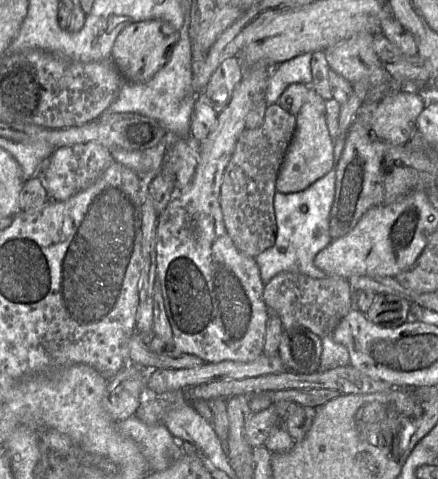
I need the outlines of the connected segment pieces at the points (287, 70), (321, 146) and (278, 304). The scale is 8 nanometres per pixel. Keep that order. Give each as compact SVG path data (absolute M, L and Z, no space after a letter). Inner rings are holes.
M306 52L272 67L264 93L268 104L277 104L281 94L292 83L303 83L307 85L311 84L311 57L312 52Z
M314 89L297 113L296 128L278 172L275 189L282 194L305 190L334 166L334 139L329 133L324 99Z
M281 272L265 285L263 300L269 316L277 315L284 330L302 326L322 338L330 335L352 310L352 295L356 293L350 282L342 277L318 279L296 272Z

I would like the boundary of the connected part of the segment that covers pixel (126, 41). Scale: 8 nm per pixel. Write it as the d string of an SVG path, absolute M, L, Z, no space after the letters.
M159 18L137 22L118 35L110 59L126 83L145 84L166 65L179 36L179 30Z

